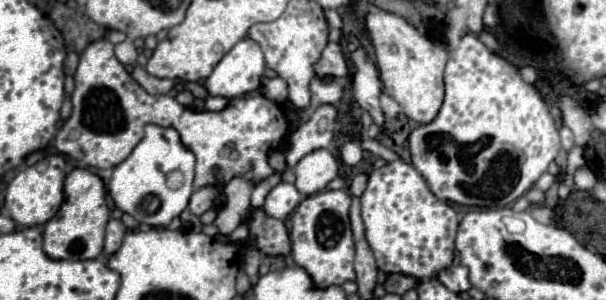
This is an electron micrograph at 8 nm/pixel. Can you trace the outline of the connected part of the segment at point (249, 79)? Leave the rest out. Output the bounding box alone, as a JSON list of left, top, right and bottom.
[203,38,265,98]

